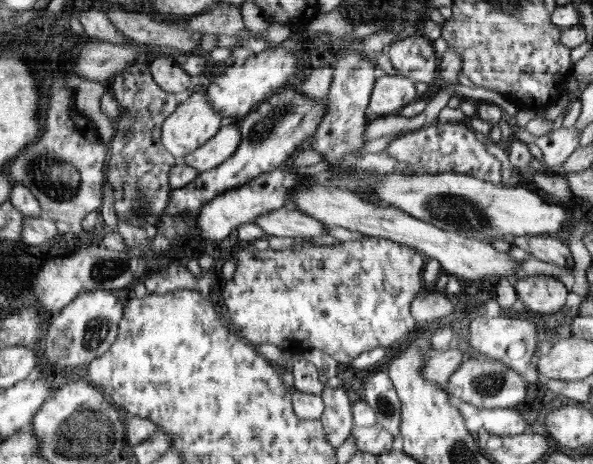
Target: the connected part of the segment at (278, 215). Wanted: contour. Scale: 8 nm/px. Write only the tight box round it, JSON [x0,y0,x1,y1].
[255,206,327,243]

